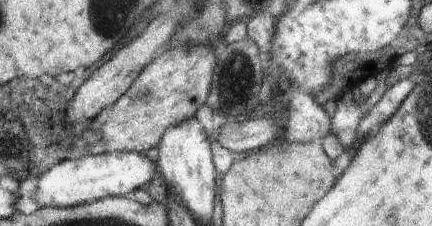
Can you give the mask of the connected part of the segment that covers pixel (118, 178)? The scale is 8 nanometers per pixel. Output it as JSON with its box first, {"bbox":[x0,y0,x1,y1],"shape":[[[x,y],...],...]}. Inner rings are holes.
{"bbox":[35,151,159,208],"shape":[[[135,151],[88,153],[77,158],[59,161],[39,175],[35,198],[42,207],[69,208],[93,203],[107,197],[122,197],[145,186],[151,178],[159,176],[156,162],[144,153]]]}

